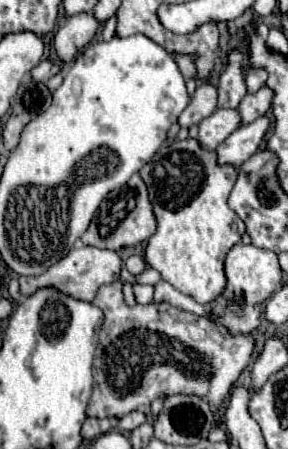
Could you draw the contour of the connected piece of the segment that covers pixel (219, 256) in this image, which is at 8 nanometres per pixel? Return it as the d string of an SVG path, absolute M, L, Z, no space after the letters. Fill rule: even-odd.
M174 140L172 144L164 144L156 156L140 168L140 176L148 186L150 202L158 220L156 232L150 236L146 246L146 262L156 268L166 282L170 282L176 290L192 296L200 304L212 302L226 284L224 276L224 258L228 250L240 242L246 226L228 206L228 194L236 182L236 168L232 164L218 164L218 154L214 150L204 150L198 140Z

